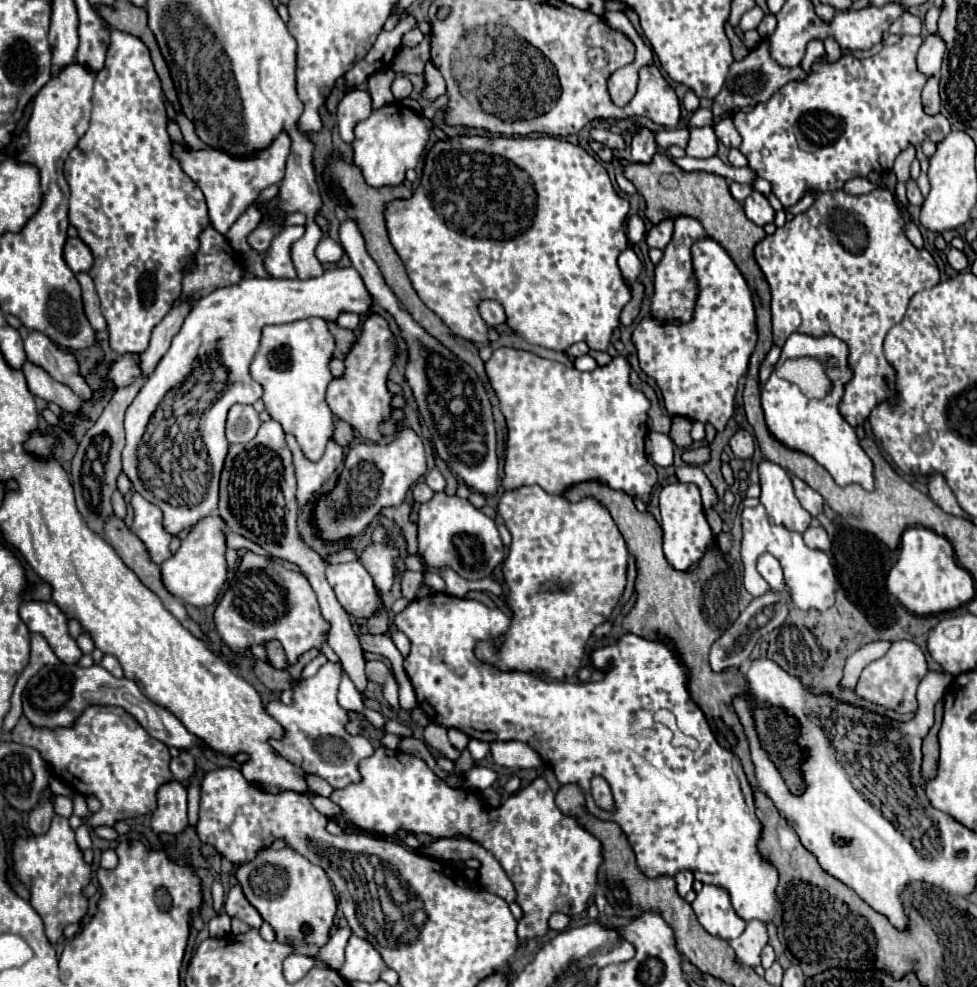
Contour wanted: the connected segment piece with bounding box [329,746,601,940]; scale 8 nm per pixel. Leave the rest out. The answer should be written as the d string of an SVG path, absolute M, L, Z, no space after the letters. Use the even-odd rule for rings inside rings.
M379 746L373 756L359 762L359 774L361 774L361 780L357 784L349 784L343 790L333 790L333 794L329 796L341 808L341 816L353 822L355 826L367 832L375 832L375 834L393 836L399 830L405 830L411 834L429 834L433 838L449 838L453 834L465 834L471 840L485 846L501 864L509 880L515 884L517 904L523 908L523 918L519 920L519 926L517 926L517 934L521 940L543 936L549 930L547 920L553 912L575 916L587 908L595 892L593 886L597 886L597 870L601 864L601 844L587 830L583 830L575 822L575 818L565 816L557 808L555 794L551 792L543 776L539 776L527 788L521 788L517 794L509 796L501 808L485 810L481 800L475 794L449 788L443 780L439 780L433 774L433 770L421 758L401 754L385 746Z

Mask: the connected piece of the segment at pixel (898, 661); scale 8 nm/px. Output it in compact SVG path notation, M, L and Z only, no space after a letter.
M907 640L893 642L885 656L881 656L879 660L865 666L865 670L857 682L857 694L863 696L865 700L871 700L875 704L881 704L881 706L891 708L891 710L901 712L901 714L915 712L917 710L915 692L917 692L917 686L927 672L929 670L927 670L925 654L921 652L921 648L917 644L907 642Z

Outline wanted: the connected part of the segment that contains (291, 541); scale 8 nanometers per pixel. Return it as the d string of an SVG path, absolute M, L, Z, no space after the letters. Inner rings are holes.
M269 420L263 422L257 436L247 444L231 444L229 454L225 458L225 466L221 472L221 488L219 488L219 516L231 528L245 536L247 540L259 544L275 558L283 558L301 568L301 572L309 578L309 584L317 592L321 612L331 622L329 646L341 658L343 668L355 682L357 690L365 690L365 658L359 644L359 636L353 632L349 614L335 598L333 588L325 578L325 562L323 558L309 548L299 530L297 530L297 500L295 500L295 470L291 464L291 452L285 444L285 434L279 422Z

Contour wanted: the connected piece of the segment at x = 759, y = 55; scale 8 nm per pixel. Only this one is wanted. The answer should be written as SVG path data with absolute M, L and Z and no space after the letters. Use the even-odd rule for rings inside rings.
M761 42L755 50L749 52L749 56L745 60L731 64L727 80L725 80L721 92L713 100L713 114L715 116L725 116L725 114L731 114L731 112L741 110L745 106L755 106L759 102L765 102L779 88L783 88L791 80L801 80L801 78L807 78L807 72L803 68L799 68L799 66L797 68L783 68L783 66L779 66L769 56L769 44Z

